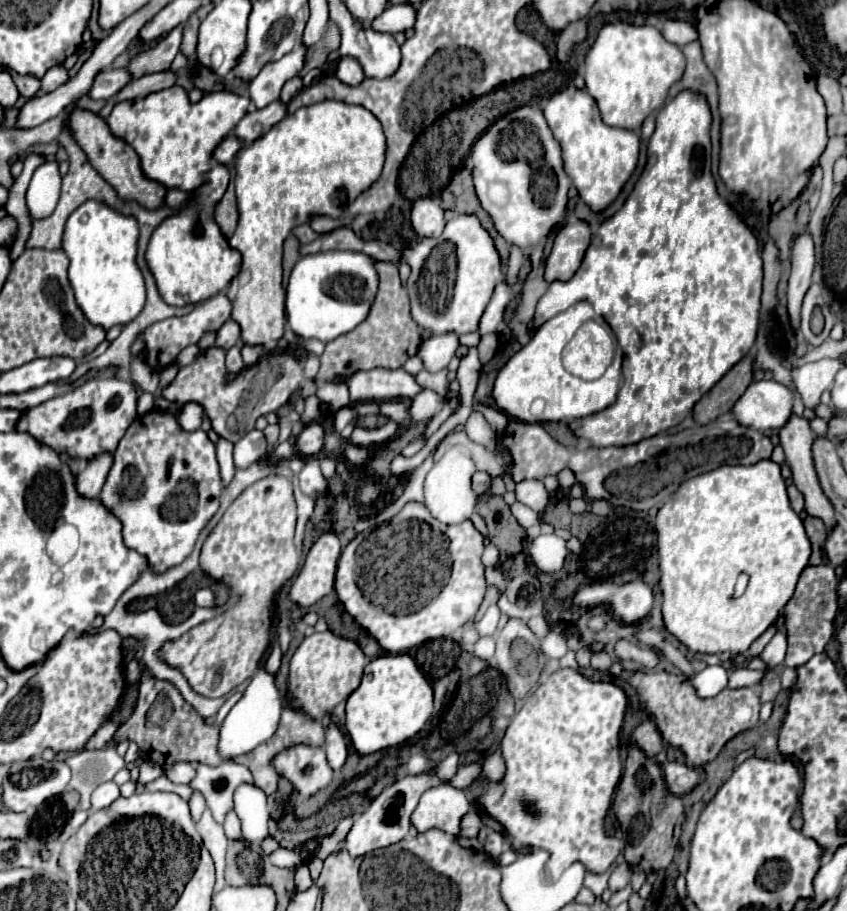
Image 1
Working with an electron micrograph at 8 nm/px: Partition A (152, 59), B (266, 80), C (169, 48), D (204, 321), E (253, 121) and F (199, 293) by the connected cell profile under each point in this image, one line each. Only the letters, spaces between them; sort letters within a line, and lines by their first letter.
A C
B
D
E
F

